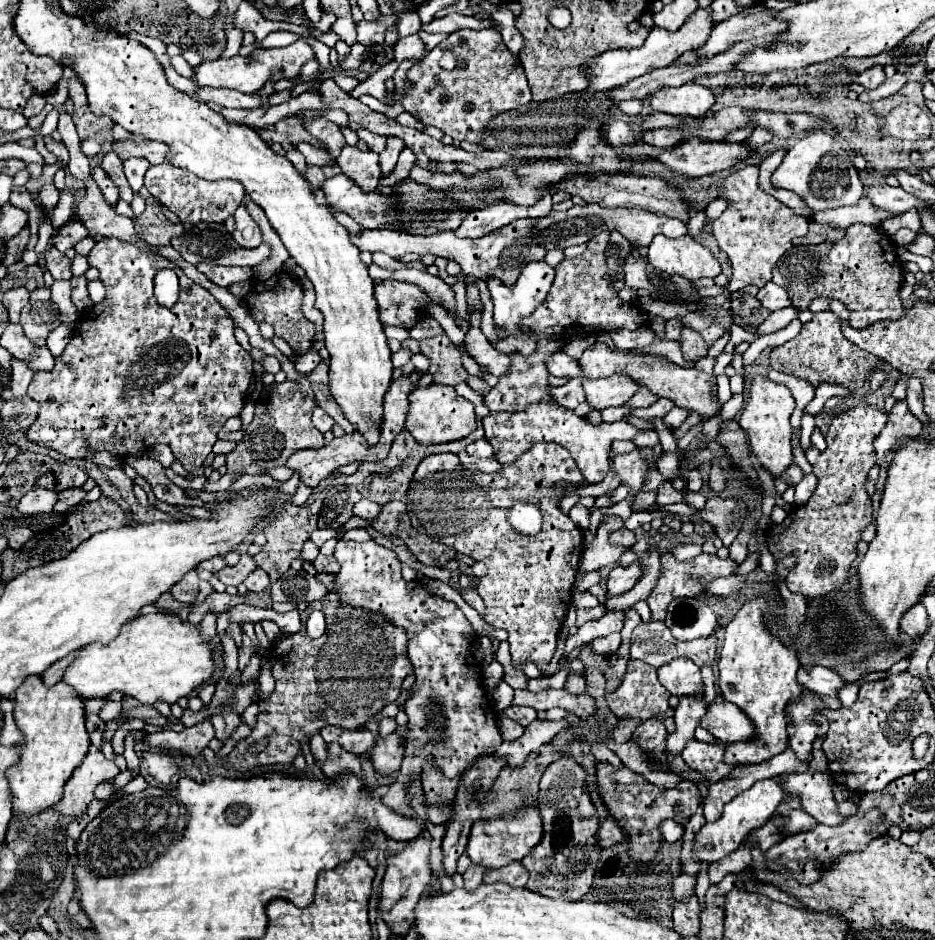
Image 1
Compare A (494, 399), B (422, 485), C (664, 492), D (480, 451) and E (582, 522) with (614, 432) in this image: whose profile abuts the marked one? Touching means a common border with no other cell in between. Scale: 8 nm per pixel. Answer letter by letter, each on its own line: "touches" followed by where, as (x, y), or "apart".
A: touches (522, 409)
B: touches (554, 444)
C: apart
D: touches (491, 445)
E: apart

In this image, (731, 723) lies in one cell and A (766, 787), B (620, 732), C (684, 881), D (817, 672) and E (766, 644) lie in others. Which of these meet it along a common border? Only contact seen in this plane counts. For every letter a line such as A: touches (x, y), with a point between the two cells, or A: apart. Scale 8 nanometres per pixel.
A: apart
B: apart
C: apart
D: apart
E: touches (746, 716)

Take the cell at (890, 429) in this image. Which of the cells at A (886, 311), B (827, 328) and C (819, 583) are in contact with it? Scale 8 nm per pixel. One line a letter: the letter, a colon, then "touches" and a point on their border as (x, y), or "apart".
A: apart
B: apart
C: touches (876, 437)

